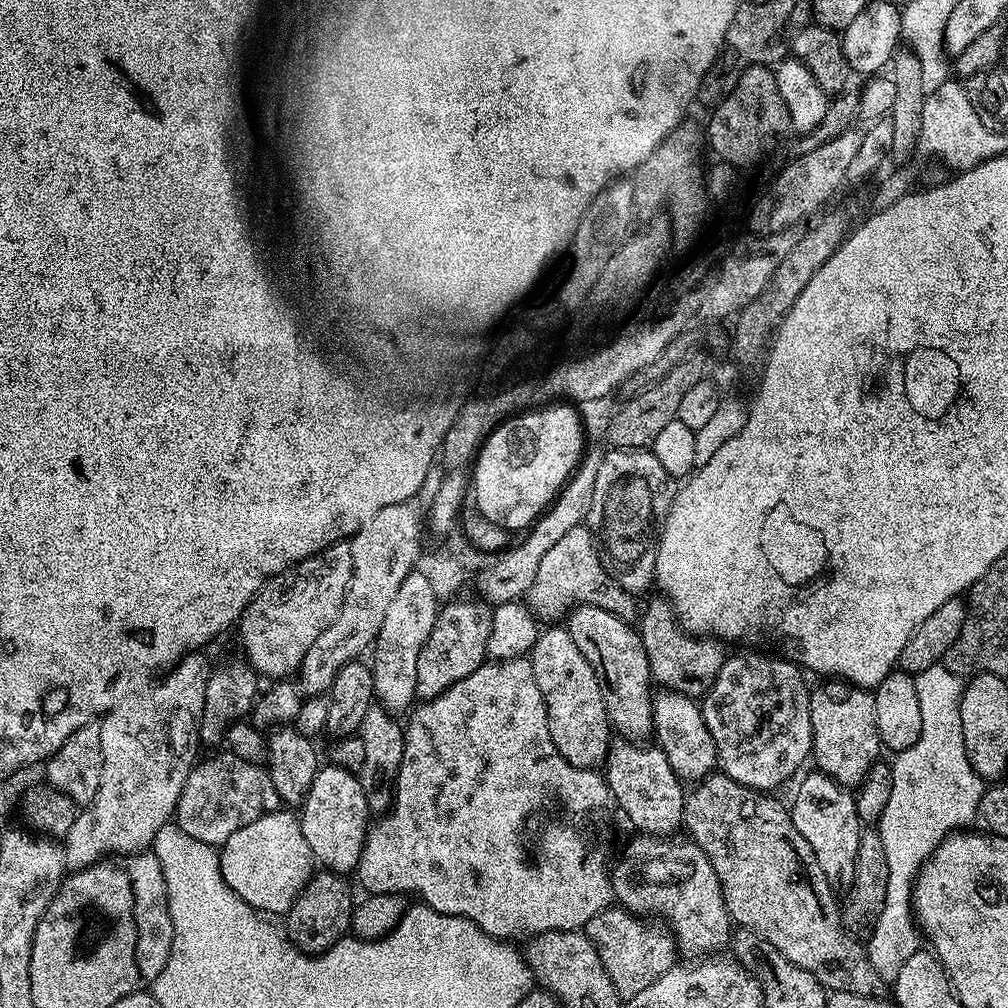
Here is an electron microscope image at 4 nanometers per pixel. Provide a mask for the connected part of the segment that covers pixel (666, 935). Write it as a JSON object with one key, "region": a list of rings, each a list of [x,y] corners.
{"region":[[[619,906],[603,908],[588,923],[586,935],[594,942],[598,958],[602,958],[602,966],[606,966],[606,974],[610,974],[610,982],[614,982],[621,997],[627,998],[646,990],[646,986],[658,982],[658,978],[677,963],[678,949],[671,931],[648,923],[652,922]]]}

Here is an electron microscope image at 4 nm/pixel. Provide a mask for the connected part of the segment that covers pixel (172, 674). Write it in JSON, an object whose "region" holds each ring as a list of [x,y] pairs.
{"region":[[[200,650],[189,651],[188,655],[177,660],[170,671],[161,675],[147,691],[119,704],[99,721],[102,782],[98,786],[94,802],[83,805],[77,811],[74,826],[70,826],[70,830],[62,837],[64,863],[69,869],[88,868],[109,856],[127,856],[151,849],[154,834],[163,832],[164,825],[173,819],[182,786],[198,759],[196,744],[201,743],[200,719],[204,717],[206,682],[213,670],[213,665],[208,664],[204,654]]]}

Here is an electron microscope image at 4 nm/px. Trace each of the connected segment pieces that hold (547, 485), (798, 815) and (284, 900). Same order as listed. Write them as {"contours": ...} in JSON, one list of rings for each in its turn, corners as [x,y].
{"contours":[[[[564,402],[557,405],[557,408],[544,408],[541,412],[528,410],[515,418],[507,419],[484,441],[484,447],[480,449],[474,461],[474,507],[486,518],[490,518],[490,522],[498,522],[498,526],[509,530],[524,527],[527,529],[548,511],[560,495],[561,488],[571,480],[573,472],[579,467],[586,452],[584,428],[580,425],[579,414],[576,413],[579,411]]],[[[812,770],[797,786],[790,811],[798,834],[802,834],[810,850],[814,850],[814,858],[818,858],[818,866],[822,866],[829,886],[834,890],[847,890],[854,880],[854,854],[858,854],[858,838],[862,831],[855,795],[825,772]]],[[[291,811],[268,812],[262,818],[234,830],[234,834],[230,834],[230,838],[226,838],[226,842],[219,849],[220,873],[226,886],[230,886],[230,890],[234,890],[238,898],[242,898],[261,914],[272,914],[268,912],[287,914],[314,871],[310,842],[306,842],[306,834],[302,834],[299,819],[288,812]]]]}

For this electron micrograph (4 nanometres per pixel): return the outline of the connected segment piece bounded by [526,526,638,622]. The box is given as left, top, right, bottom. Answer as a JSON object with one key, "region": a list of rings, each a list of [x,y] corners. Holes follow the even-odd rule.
{"region":[[[581,526],[570,530],[546,558],[542,558],[542,566],[526,594],[526,603],[540,622],[560,622],[578,604],[598,606],[602,610],[610,610],[618,618],[629,622],[635,621],[638,616],[637,597],[627,592],[618,582],[610,578],[604,569],[601,549],[594,535],[593,529]],[[548,620],[548,621],[544,621]]]}

